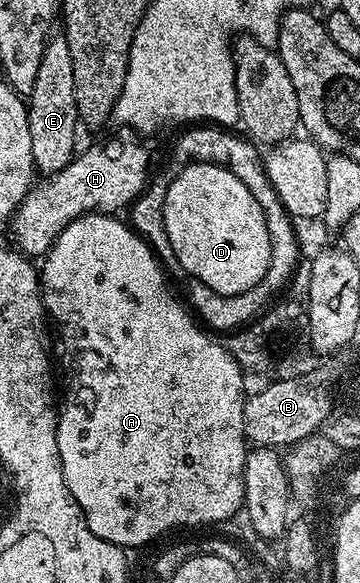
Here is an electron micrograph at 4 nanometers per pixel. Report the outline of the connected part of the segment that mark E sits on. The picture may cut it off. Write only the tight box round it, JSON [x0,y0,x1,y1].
[26,34,80,174]

